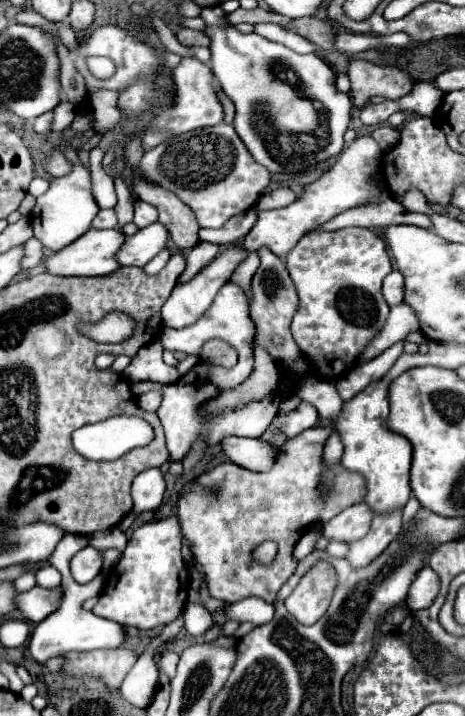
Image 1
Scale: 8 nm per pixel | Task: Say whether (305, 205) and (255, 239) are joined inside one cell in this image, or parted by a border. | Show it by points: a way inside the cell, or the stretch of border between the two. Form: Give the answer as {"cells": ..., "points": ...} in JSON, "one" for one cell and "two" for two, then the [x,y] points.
{"cells":"one","points":[[275,232]]}

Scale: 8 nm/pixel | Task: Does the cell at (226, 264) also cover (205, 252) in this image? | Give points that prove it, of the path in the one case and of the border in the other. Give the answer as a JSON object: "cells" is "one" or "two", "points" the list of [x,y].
{"cells":"two","points":[[177,283],[185,284],[192,281],[192,278],[195,278],[206,266],[211,265],[221,252]]}

